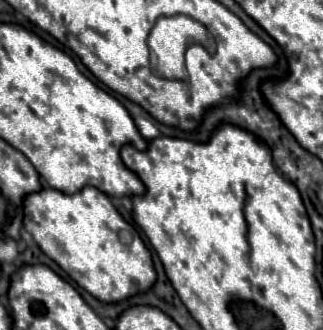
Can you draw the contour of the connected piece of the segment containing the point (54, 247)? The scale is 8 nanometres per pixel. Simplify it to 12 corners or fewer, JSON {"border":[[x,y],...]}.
{"border":[[41,189],[23,225],[95,299],[157,281],[151,251],[99,189]]}

